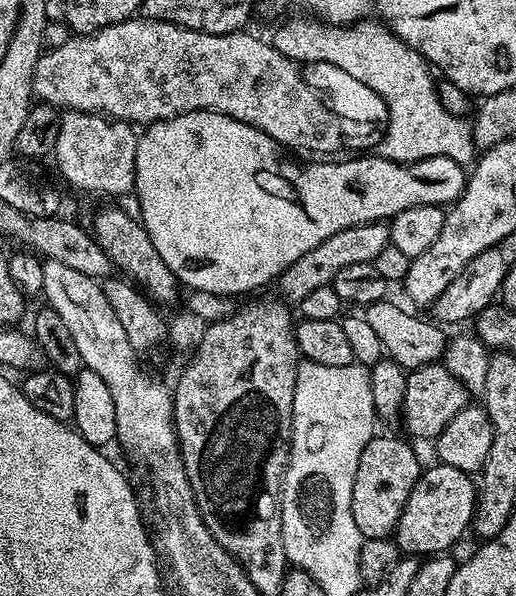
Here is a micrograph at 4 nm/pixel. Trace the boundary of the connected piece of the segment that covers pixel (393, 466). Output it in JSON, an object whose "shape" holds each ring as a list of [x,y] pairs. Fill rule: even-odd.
{"shape":[[[377,434],[363,446],[363,454],[359,454],[359,470],[355,470],[351,514],[355,514],[355,526],[359,526],[364,539],[394,535],[399,514],[403,514],[403,506],[407,506],[407,498],[411,498],[411,490],[422,471],[423,464],[417,461],[412,446],[404,444],[397,436]]]}

